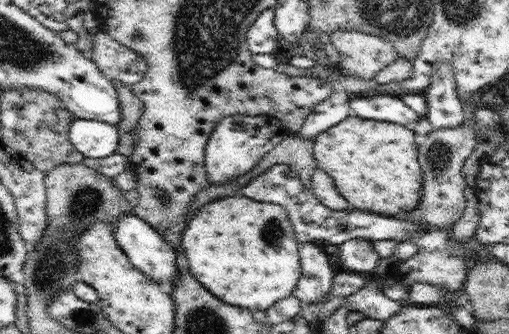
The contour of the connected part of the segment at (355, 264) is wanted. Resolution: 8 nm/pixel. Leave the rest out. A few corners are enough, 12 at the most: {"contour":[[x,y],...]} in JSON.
{"contour":[[358,238],[338,245],[344,268],[374,272],[380,260],[373,242]]}

